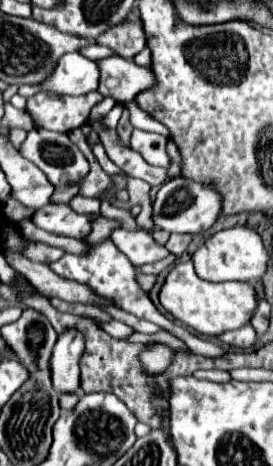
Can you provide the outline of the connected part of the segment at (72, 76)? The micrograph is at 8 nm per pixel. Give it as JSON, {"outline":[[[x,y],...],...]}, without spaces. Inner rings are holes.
{"outline":[[[79,52],[65,54],[53,74],[37,86],[21,86],[19,94],[25,98],[31,98],[39,92],[53,92],[57,96],[81,96],[91,90],[97,90],[99,82],[99,70],[97,64]]]}

